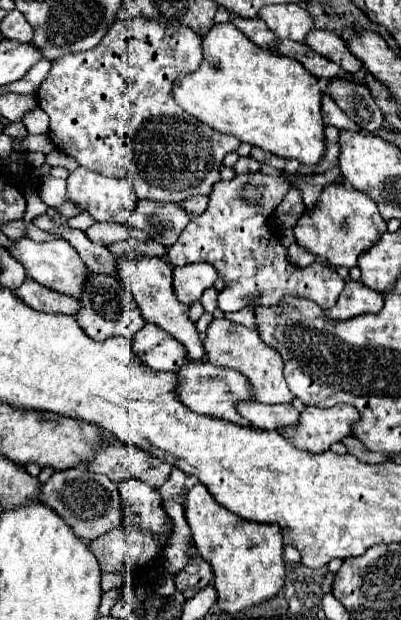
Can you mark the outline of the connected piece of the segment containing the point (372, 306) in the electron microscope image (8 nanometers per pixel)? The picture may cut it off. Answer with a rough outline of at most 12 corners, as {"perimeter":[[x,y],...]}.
{"perimeter":[[348,280],[338,302],[326,310],[332,320],[380,312],[382,294]]}

